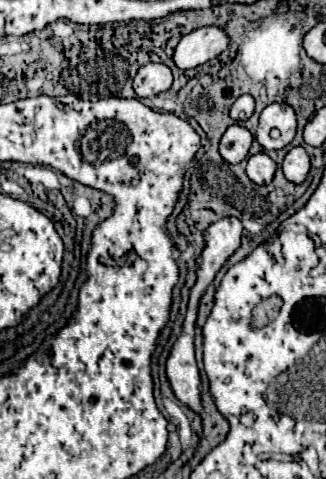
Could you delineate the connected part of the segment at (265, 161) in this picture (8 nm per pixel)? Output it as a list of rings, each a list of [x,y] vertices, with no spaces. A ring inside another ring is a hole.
[[[260,152],[260,154],[254,154],[248,158],[248,166],[246,166],[246,174],[252,182],[256,184],[270,184],[272,178],[274,178],[274,172],[276,172],[276,162]]]

